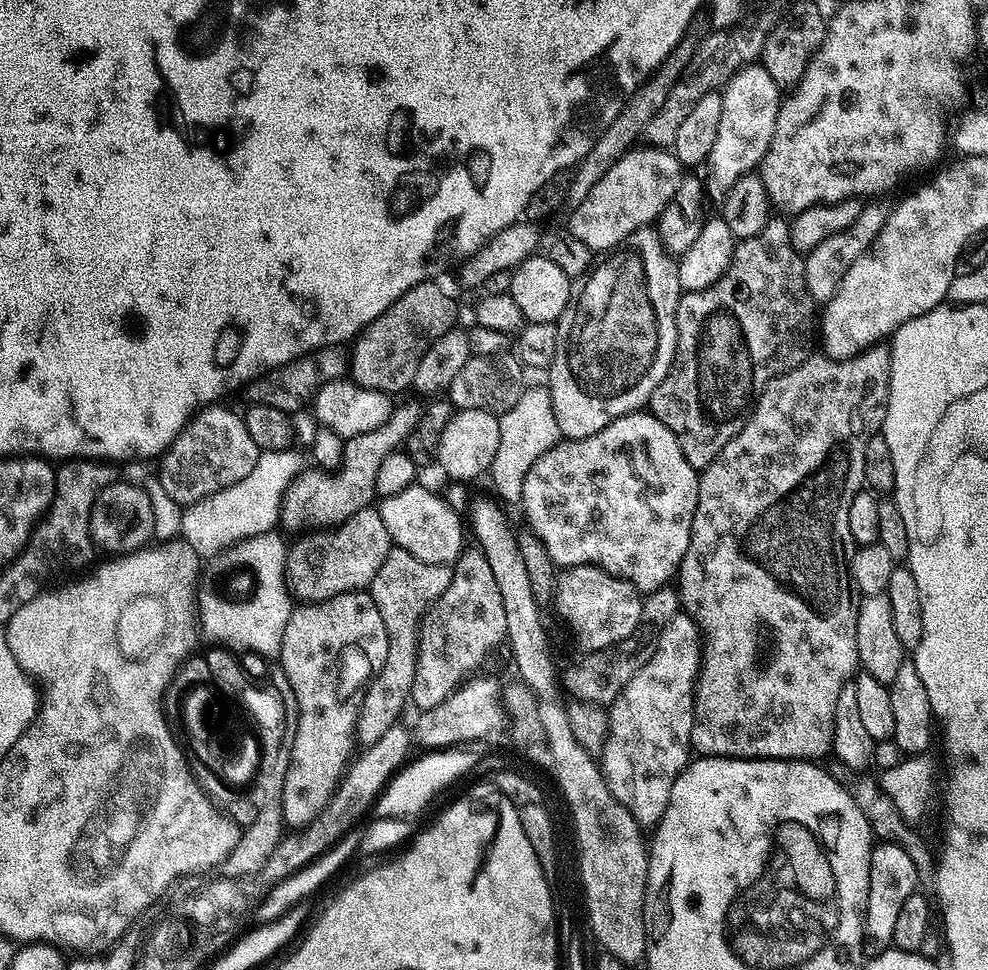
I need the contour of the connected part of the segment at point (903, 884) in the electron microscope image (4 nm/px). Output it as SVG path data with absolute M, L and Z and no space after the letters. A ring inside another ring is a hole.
M891 842L877 843L870 854L870 890L864 911L865 953L875 954L892 947L898 913L906 898L910 898L910 894L917 888L915 866L906 849Z

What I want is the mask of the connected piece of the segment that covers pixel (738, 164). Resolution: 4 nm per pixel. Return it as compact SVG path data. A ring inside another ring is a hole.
M757 62L738 70L724 85L720 97L722 119L718 122L718 138L714 138L714 150L710 150L706 161L706 192L717 202L723 201L735 189L741 176L749 175L764 159L770 138L774 138L774 126L778 122L778 110L782 103L782 89L774 82L774 78L770 78L763 63Z

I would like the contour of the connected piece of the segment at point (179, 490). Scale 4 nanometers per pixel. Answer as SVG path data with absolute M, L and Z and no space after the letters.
M220 407L199 409L178 433L168 451L159 457L160 484L165 494L179 506L197 504L226 486L234 486L234 482L242 482L242 478L254 470L254 462L258 462L261 451L246 431L243 415Z

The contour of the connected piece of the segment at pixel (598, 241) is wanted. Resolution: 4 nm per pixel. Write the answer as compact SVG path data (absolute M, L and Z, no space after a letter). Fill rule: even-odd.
M634 146L626 155L618 158L618 162L614 162L614 166L610 166L610 170L606 170L606 174L598 178L598 182L594 182L590 194L586 194L584 201L571 209L572 217L568 220L567 231L574 238L578 238L578 242L586 242L586 246L592 249L593 253L604 254L609 250L619 249L630 234L634 234L640 228L655 225L663 217L665 208L675 201L676 191L682 183L680 159L671 151L657 146L640 147Z

